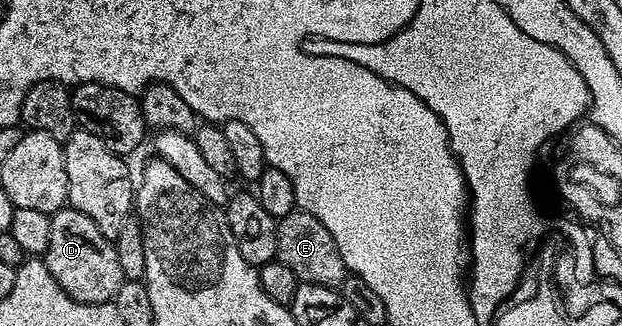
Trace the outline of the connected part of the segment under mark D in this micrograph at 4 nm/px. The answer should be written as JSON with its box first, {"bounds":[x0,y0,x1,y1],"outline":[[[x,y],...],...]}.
{"bounds":[45,206,123,304],"outline":[[[64,206],[51,216],[49,246],[45,253],[49,274],[77,302],[82,304],[106,304],[114,301],[117,290],[123,285],[121,262],[117,262],[114,243],[107,240],[85,214]]]}

